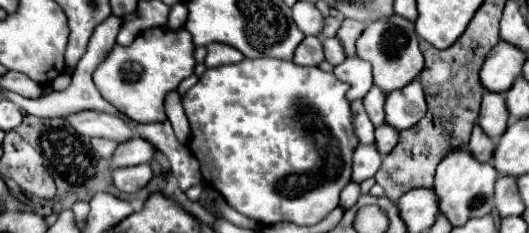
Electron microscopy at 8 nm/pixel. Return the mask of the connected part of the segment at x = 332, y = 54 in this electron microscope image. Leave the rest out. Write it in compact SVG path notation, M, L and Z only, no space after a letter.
M327 38L327 40L323 40L323 48L325 48L325 60L327 60L329 64L337 66L337 64L341 64L341 62L345 60L343 48L341 48L341 44L339 44L337 38Z

